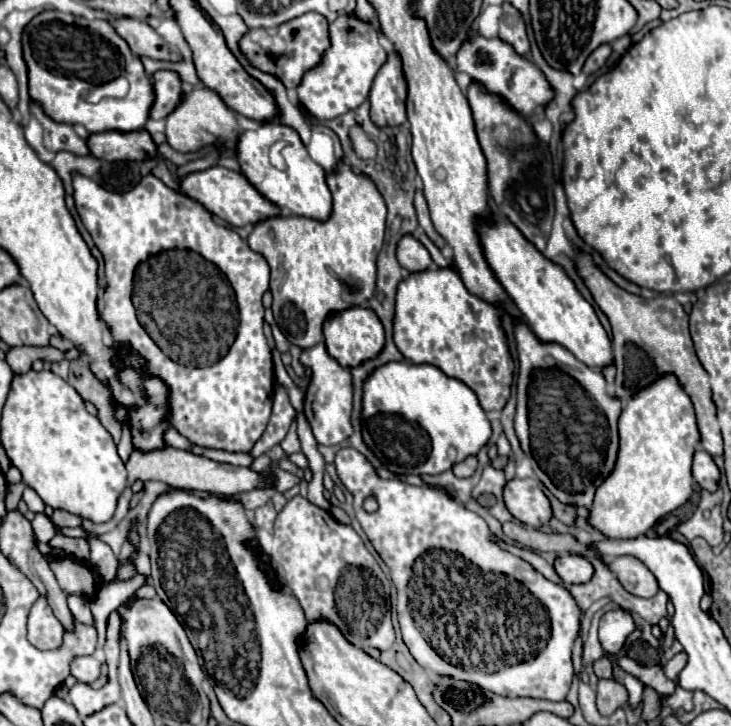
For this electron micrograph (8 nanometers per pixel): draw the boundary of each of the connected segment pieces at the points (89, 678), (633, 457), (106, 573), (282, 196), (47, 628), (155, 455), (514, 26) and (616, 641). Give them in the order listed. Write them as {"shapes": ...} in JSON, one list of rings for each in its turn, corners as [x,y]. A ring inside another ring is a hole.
{"shapes":[[[[81,656],[73,660],[71,664],[71,674],[85,684],[95,682],[101,676],[101,662],[95,656]]],[[[663,374],[653,384],[641,388],[627,402],[627,406],[619,416],[617,464],[609,480],[605,480],[601,488],[597,488],[589,522],[609,538],[637,538],[645,534],[653,524],[657,524],[659,518],[683,506],[693,492],[691,464],[693,464],[693,454],[699,440],[701,440],[701,434],[697,428],[693,402],[685,392],[685,388],[679,384],[675,374]]],[[[95,536],[85,538],[91,548],[91,568],[101,576],[101,580],[111,582],[117,576],[117,558],[113,550]]],[[[275,122],[275,124],[261,124],[261,128],[257,128],[257,130],[247,130],[239,138],[237,160],[239,160],[243,176],[275,206],[279,206],[285,212],[295,214],[295,216],[305,216],[305,218],[313,218],[313,220],[321,220],[321,222],[329,220],[331,192],[329,192],[327,182],[325,182],[327,172],[311,160],[305,144],[301,142],[301,138],[297,136],[297,132],[293,128]],[[277,140],[287,142],[287,148],[283,150],[283,156],[287,162],[285,170],[277,170],[269,162],[269,148]]],[[[39,598],[29,612],[27,622],[29,642],[39,650],[55,650],[61,646],[61,636],[63,636],[61,622],[55,618],[47,600]]],[[[133,448],[129,460],[127,460],[127,472],[129,472],[129,484],[135,480],[161,480],[173,488],[183,488],[183,490],[205,490],[211,494],[221,494],[221,496],[235,496],[241,492],[249,492],[253,488],[269,486],[273,482],[271,472],[267,476],[259,476],[257,472],[241,466],[231,466],[223,462],[215,462],[197,454],[191,454],[187,450],[177,450],[177,448],[155,448],[149,452]]],[[[503,4],[503,16],[499,22],[499,38],[513,46],[513,50],[519,56],[525,56],[531,52],[531,42],[527,38],[527,26],[517,8],[511,4]]],[[[611,610],[601,618],[601,645],[607,652],[619,652],[627,636],[635,630],[633,618],[625,610]]]]}

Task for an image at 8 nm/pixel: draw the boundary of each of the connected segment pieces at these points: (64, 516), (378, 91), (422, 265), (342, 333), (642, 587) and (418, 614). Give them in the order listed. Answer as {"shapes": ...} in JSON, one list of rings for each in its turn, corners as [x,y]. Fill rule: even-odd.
{"shapes":[[[[55,510],[53,516],[51,516],[51,520],[53,520],[57,526],[71,526],[71,528],[81,526],[81,518],[75,516],[75,514],[69,514],[69,512],[65,512],[65,510]]],[[[391,52],[387,62],[375,76],[371,86],[371,120],[377,126],[401,126],[405,116],[405,100],[407,100],[407,80],[403,74],[401,56]]],[[[403,236],[397,246],[397,260],[407,272],[423,272],[431,266],[427,248],[413,236]]],[[[349,308],[329,316],[323,324],[323,334],[325,334],[325,344],[329,348],[329,354],[341,366],[349,366],[349,368],[355,368],[361,362],[375,358],[385,346],[383,324],[371,308]]],[[[633,556],[615,558],[615,562],[611,564],[611,570],[617,576],[617,580],[623,584],[623,588],[635,596],[653,598],[659,592],[659,584],[655,576],[641,560]]],[[[343,448],[341,454],[335,456],[335,468],[337,468],[337,476],[339,480],[345,484],[345,488],[353,494],[353,508],[355,508],[355,516],[363,528],[363,532],[367,534],[369,542],[373,544],[373,548],[377,550],[377,554],[381,556],[381,560],[389,566],[391,570],[391,580],[399,592],[397,596],[397,618],[399,618],[399,626],[401,626],[401,634],[403,634],[403,642],[407,644],[409,652],[413,652],[413,658],[423,666],[429,668],[435,674],[445,674],[445,676],[453,676],[457,680],[465,680],[465,682],[473,682],[477,686],[481,686],[483,690],[491,690],[493,694],[499,696],[529,696],[529,698],[543,698],[543,700],[565,700],[571,680],[573,680],[573,664],[571,664],[571,648],[573,648],[573,640],[581,630],[581,612],[579,606],[575,602],[575,598],[569,594],[569,590],[565,586],[559,586],[551,580],[547,580],[543,574],[539,574],[529,562],[513,556],[511,552],[503,550],[499,544],[495,544],[491,540],[491,532],[487,522],[467,510],[463,504],[457,502],[455,494],[451,488],[445,486],[431,486],[431,484],[423,484],[423,486],[411,486],[405,484],[401,480],[383,480],[377,476],[377,472],[371,468],[371,462],[357,450],[353,448]],[[367,496],[373,496],[379,504],[379,510],[373,514],[367,514],[363,510],[363,500]]]]}

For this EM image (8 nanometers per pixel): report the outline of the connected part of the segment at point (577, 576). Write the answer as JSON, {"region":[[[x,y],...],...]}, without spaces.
{"region":[[[565,554],[557,558],[555,570],[565,584],[585,584],[593,578],[595,572],[591,562],[581,554]]]}

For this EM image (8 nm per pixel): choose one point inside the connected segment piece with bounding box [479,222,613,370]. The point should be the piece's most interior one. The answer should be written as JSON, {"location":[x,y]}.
{"location":[548,299]}

